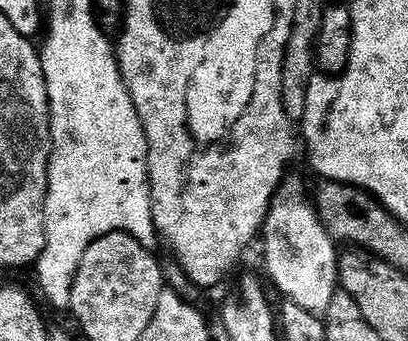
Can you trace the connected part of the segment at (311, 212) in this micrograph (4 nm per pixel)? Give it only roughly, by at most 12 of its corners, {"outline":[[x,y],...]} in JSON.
{"outline":[[297,178],[263,223],[265,270],[288,301],[324,315],[339,250]]}

